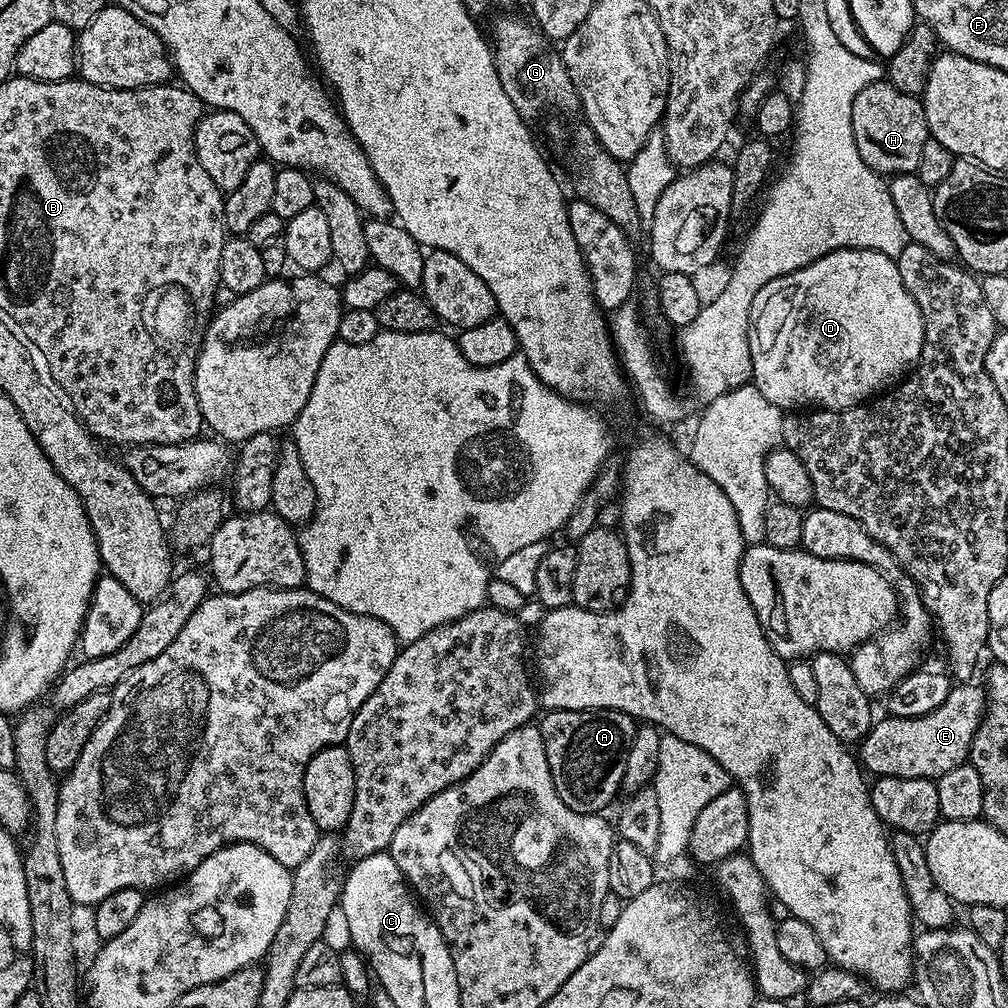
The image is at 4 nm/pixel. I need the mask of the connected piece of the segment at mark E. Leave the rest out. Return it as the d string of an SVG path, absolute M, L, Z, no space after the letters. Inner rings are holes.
M957 683L946 694L946 702L930 714L902 718L891 714L885 720L877 719L864 740L858 745L858 759L865 773L873 777L926 778L936 780L946 770L968 760L968 751L974 734L984 717L986 692L983 687Z

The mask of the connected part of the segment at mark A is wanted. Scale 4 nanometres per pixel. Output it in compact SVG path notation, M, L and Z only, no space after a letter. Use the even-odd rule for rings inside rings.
M557 708L548 710L543 713L538 720L538 727L542 734L542 742L546 746L546 762L550 762L550 774L554 778L554 790L558 790L558 798L562 798L562 802L566 802L566 806L570 806L570 810L578 810L579 812L595 812L603 813L604 807L611 802L622 788L622 774L626 770L626 754L630 754L630 742L634 742L634 734L638 727L637 721L631 716L627 716L625 712L618 710L610 710L609 708L587 708L586 710L566 710L565 708Z

